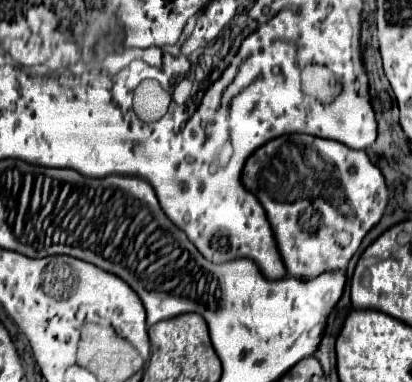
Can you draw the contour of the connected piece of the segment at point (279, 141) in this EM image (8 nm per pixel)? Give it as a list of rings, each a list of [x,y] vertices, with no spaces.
[[[283,134],[275,140],[269,140],[265,146],[261,146],[259,150],[255,150],[247,164],[245,164],[245,170],[243,170],[243,184],[247,190],[251,190],[259,202],[263,204],[263,208],[267,208],[267,218],[273,226],[273,232],[275,232],[275,240],[277,240],[277,246],[279,246],[279,252],[283,256],[283,262],[287,266],[287,272],[293,276],[293,278],[317,278],[325,272],[335,272],[335,270],[345,270],[349,260],[353,258],[353,254],[357,252],[361,240],[365,238],[365,234],[381,220],[383,212],[385,212],[385,206],[387,206],[387,200],[389,200],[389,192],[387,192],[387,186],[385,186],[385,178],[381,174],[381,170],[369,160],[367,152],[365,150],[353,150],[353,148],[347,148],[345,144],[341,142],[335,142],[335,140],[325,140],[325,138],[317,138],[317,136],[307,136],[307,134]]]

